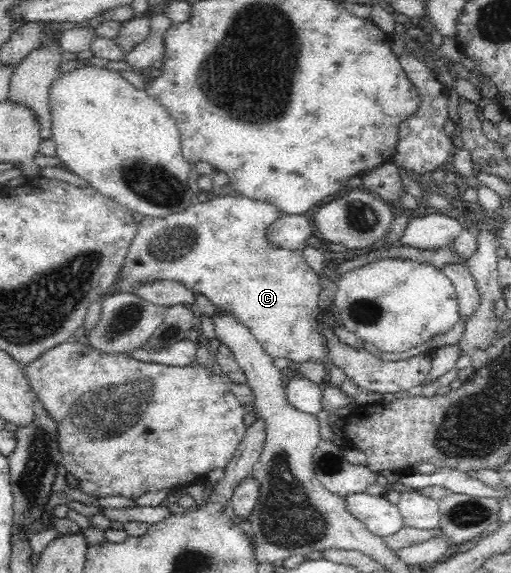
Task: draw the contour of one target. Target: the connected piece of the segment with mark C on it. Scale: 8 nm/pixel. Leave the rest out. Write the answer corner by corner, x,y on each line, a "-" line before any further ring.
225,194
225,198
211,198
209,202
194,201
189,208
183,212
170,213
169,216
144,216
142,221
137,224
137,234
130,244
129,252
127,253
124,267
120,272
119,282
115,282
110,288
109,293
128,293
134,294
134,288
141,285
142,282
151,281
176,281
189,288
196,295
203,295
211,300
219,312
225,312
226,316
233,316
239,324
245,324
245,327
253,334
258,344
265,350
265,353
273,358
285,358
286,360
296,363
321,363
325,366
325,346
323,336
320,332
321,310
318,306
319,294
321,294
321,286
319,285
320,278
309,267
305,257
303,257
302,250
284,250
283,248
276,248
275,244
267,239
268,226
273,224
273,221
278,217
285,216
285,213
277,210
277,207
266,203
265,201
258,201
249,197
245,198
231,198
230,194

